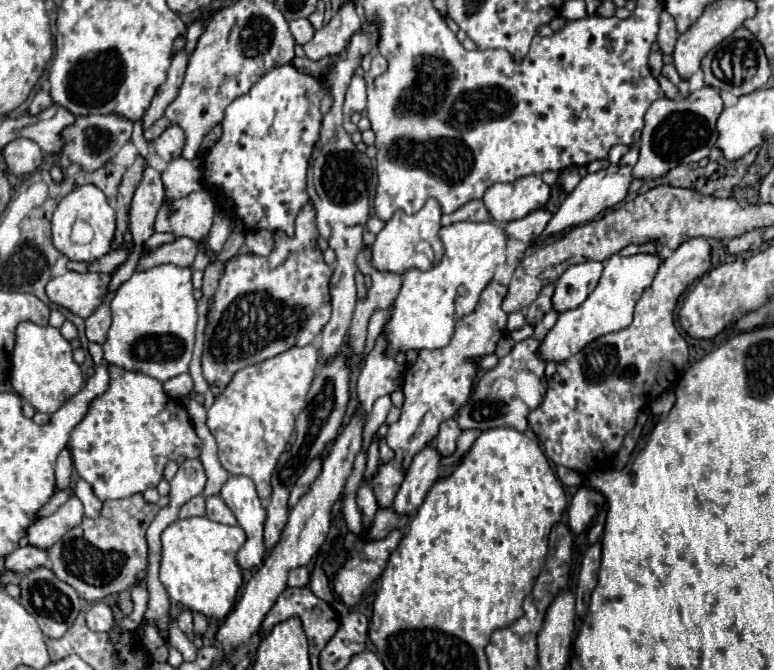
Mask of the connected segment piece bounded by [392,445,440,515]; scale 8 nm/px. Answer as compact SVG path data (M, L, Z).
M426 445L412 461L396 497L394 511L400 515L414 515L422 505L428 489L440 475L440 455L434 445Z

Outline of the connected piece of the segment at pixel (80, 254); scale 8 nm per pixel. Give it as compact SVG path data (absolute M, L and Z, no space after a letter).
M82 185L68 193L56 207L52 217L54 247L70 261L96 261L112 247L116 231L116 211L108 205L106 195L96 185Z

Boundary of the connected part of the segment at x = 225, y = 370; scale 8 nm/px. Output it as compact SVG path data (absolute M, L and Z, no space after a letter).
M308 203L296 217L296 235L292 239L284 237L284 233L274 233L276 247L268 257L244 253L236 255L226 263L224 273L220 277L220 287L214 295L214 303L208 313L206 341L202 353L202 375L210 385L226 389L236 371L276 357L296 345L312 343L316 333L320 333L322 327L328 323L328 283L332 277L332 269L324 263L322 251L316 249L316 239L318 229L314 223L314 209L312 203Z

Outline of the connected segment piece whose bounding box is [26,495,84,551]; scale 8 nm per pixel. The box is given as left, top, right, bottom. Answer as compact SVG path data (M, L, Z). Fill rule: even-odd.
M70 495L70 499L64 505L60 505L58 511L54 511L50 517L34 521L28 527L26 537L30 545L48 551L60 537L64 537L68 529L80 525L82 517L84 517L84 507L80 505L80 501L76 501L76 497Z

